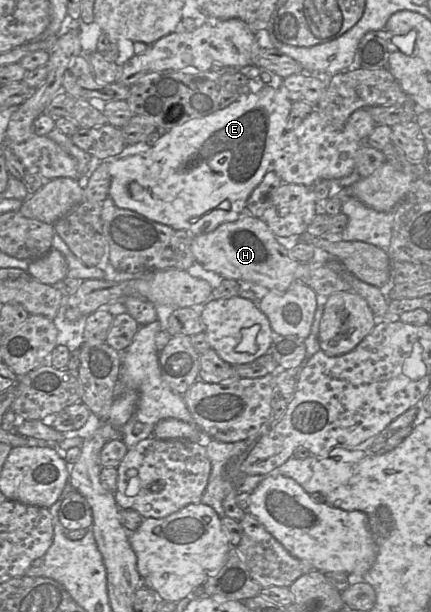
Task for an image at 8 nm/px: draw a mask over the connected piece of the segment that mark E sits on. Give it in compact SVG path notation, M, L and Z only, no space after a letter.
M266 84L259 92L246 93L222 110L216 111L205 117L189 120L181 125L173 127L162 134L154 145L147 145L145 142L140 142L126 146L120 154L102 160L108 162L111 176L109 197L123 209L140 212L157 222L164 223L182 232L190 233L195 237L206 235L216 229L222 228L226 224L241 218L246 213L252 212L252 192L261 183L266 173L269 170L273 170L276 166L276 159L282 147L282 135L286 129L291 105L292 101L284 94L282 87L273 88Z

